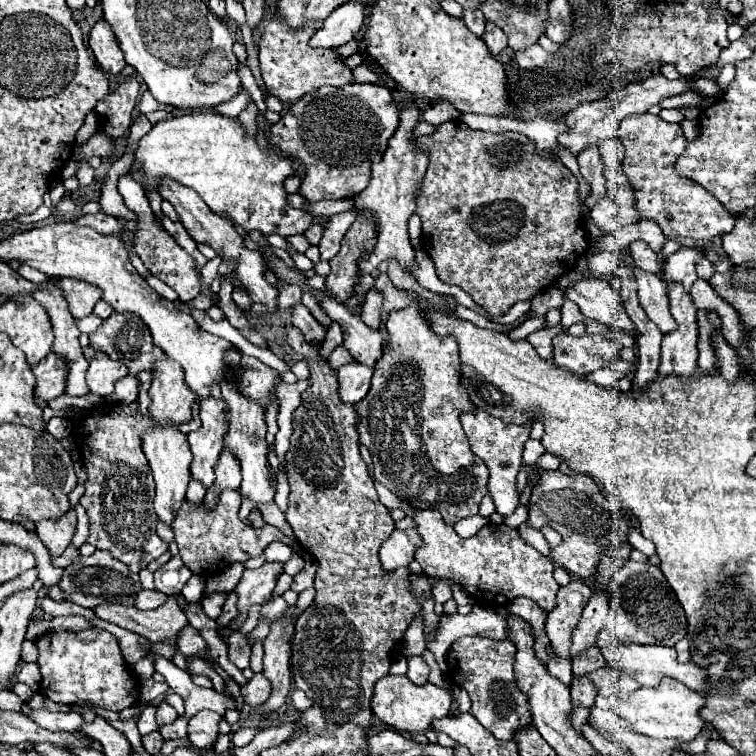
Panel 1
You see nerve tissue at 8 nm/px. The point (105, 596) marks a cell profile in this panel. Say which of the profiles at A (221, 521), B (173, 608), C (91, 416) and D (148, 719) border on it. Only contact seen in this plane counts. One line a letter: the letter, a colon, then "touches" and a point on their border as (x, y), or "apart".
A: apart
B: touches (112, 603)
C: touches (118, 560)
D: apart

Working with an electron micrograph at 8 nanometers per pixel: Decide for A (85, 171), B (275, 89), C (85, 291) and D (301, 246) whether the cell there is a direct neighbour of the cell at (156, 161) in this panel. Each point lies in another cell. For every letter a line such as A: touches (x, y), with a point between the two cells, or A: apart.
A: apart
B: apart
C: apart
D: touches (293, 234)

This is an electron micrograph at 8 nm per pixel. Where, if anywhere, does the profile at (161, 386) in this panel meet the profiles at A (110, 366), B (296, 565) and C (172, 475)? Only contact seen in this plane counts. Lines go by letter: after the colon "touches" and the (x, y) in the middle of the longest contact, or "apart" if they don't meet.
A: apart
B: apart
C: touches (164, 424)

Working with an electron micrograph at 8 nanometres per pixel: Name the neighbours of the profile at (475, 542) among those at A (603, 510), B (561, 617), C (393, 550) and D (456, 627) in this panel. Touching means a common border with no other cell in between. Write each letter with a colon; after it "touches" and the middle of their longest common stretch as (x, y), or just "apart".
A: touches (551, 560)
B: touches (556, 601)
C: touches (420, 544)
D: touches (483, 606)

